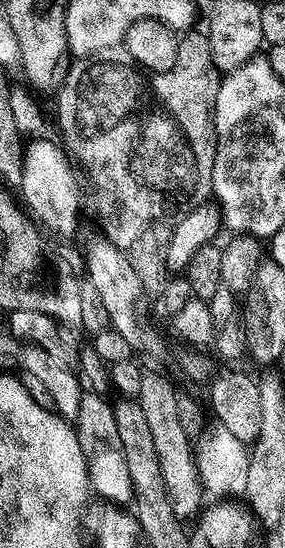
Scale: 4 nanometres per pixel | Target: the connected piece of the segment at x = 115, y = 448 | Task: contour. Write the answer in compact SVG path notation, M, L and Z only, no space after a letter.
M83 393L76 419L80 448L88 468L90 484L95 495L107 498L107 503L122 508L134 501L132 475L128 472L128 460L124 458L124 444L120 444L120 431L116 428L113 405L98 394Z

